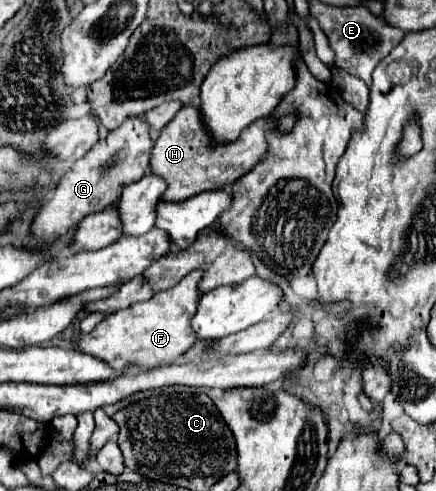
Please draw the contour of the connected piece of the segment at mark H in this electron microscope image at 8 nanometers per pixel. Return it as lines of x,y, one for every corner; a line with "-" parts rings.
193,106
181,108
175,114
175,118
159,132
159,136
151,148
151,160
149,160
151,172
167,182
163,200
171,200
171,202
187,200
187,198
207,192
207,190
229,188
239,176
247,174
259,162
259,156
263,156
263,152
267,150
267,140
265,140
267,128
279,128
281,132
289,132
291,124
295,124
295,116
285,116
277,124
271,122
269,118
263,118
263,120
253,122
247,128
247,132
243,132
235,142
229,142
229,144
223,144
217,148
209,148
211,138
209,138
207,128
203,126
203,120
201,120
197,108
193,108

